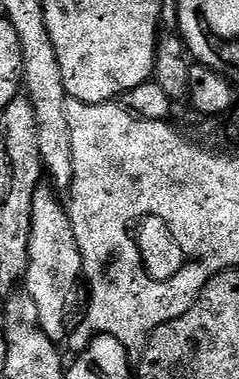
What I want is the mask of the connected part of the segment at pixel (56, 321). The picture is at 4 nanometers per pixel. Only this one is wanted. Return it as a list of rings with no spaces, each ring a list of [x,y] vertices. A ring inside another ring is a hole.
[[[53,186],[38,187],[36,197],[32,199],[32,241],[30,242],[30,265],[26,270],[24,291],[30,294],[34,302],[34,311],[38,314],[36,325],[45,335],[55,341],[67,338],[66,318],[70,315],[70,302],[74,299],[74,290],[83,278],[80,245],[74,232],[75,220],[71,212],[60,200],[59,192]]]

